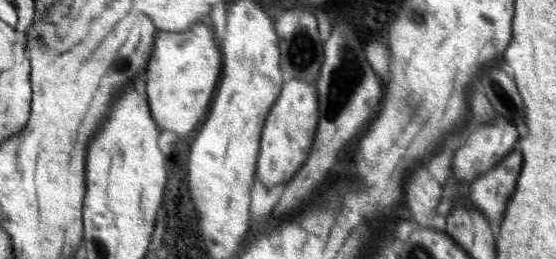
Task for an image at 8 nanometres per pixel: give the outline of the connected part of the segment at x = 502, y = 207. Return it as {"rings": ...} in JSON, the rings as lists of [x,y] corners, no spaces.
{"rings":[[[513,151],[468,186],[468,200],[490,222],[502,222],[508,202],[516,190],[522,163],[523,155]]]}

